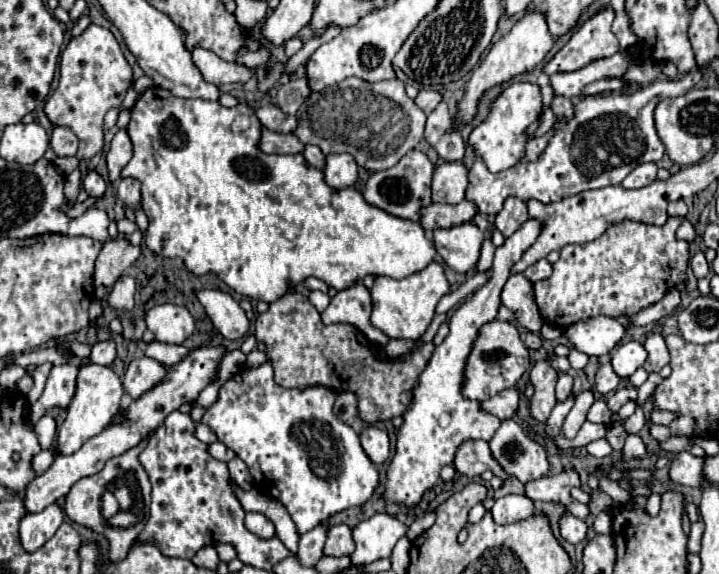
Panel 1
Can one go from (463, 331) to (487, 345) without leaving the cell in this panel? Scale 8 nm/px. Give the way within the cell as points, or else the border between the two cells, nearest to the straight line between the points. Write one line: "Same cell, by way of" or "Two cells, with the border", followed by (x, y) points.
Two cells, with the border (482, 402), (467, 399), (463, 395), (462, 390), (466, 381), (467, 359), (474, 349), (475, 341), (478, 341), (481, 329), (497, 319)

